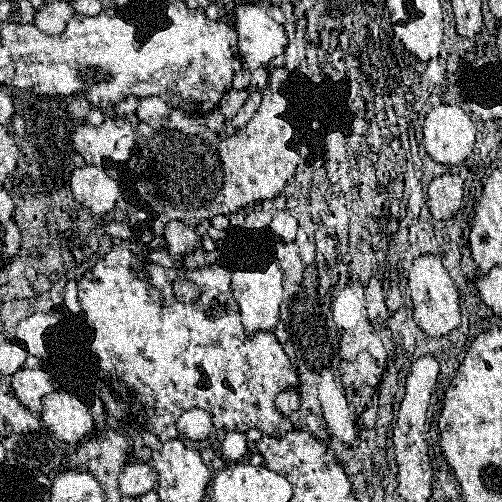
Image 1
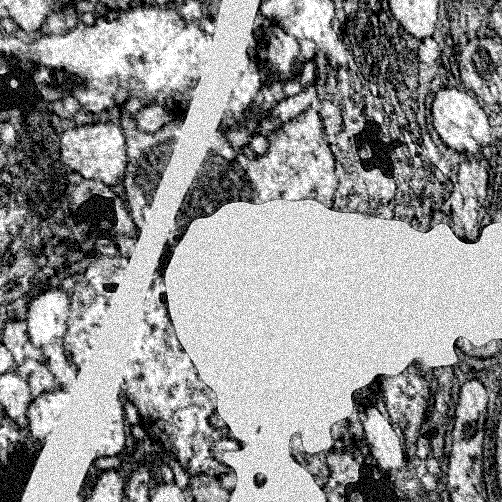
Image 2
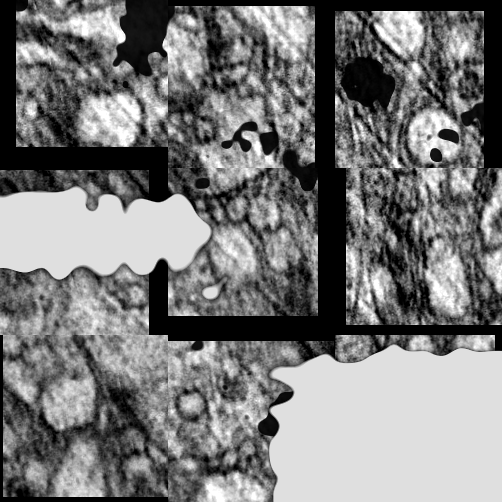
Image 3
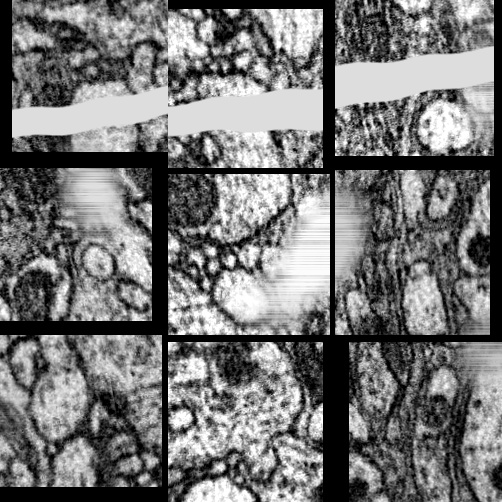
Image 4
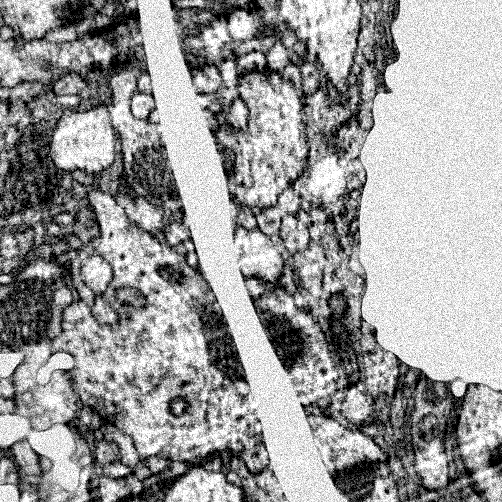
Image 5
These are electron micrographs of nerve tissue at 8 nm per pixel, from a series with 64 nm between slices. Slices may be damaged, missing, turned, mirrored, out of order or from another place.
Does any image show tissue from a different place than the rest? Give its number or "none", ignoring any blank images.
none

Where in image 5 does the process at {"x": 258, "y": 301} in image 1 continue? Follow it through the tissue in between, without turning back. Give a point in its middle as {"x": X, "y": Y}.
{"x": 252, "y": 253}

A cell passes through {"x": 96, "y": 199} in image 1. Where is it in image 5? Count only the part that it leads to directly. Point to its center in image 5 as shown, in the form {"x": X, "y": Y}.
{"x": 239, "y": 379}

